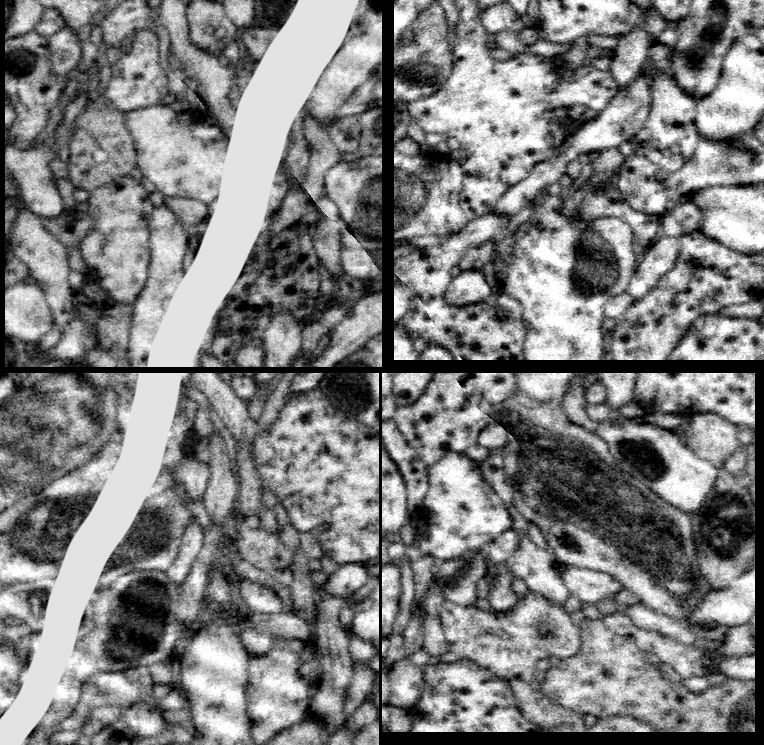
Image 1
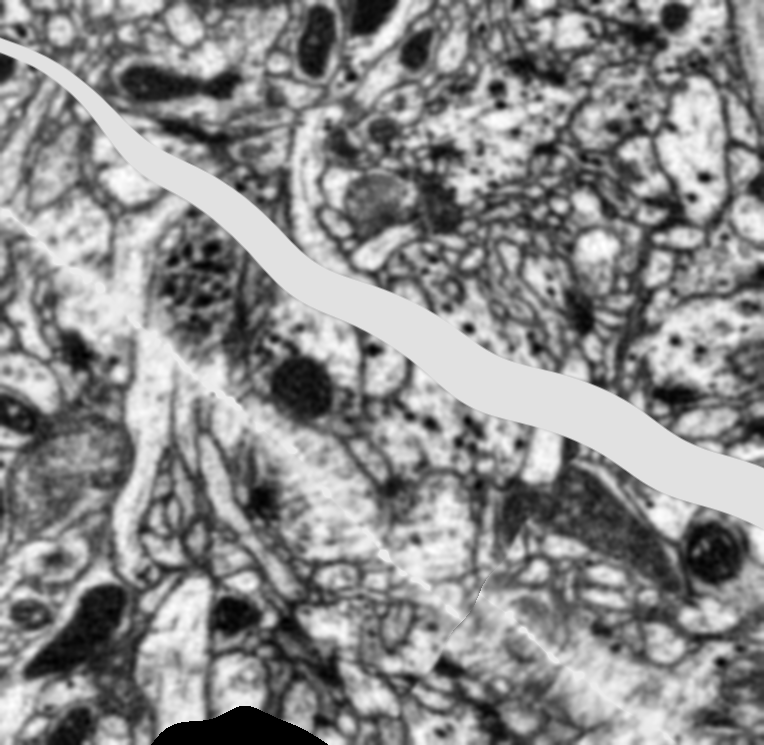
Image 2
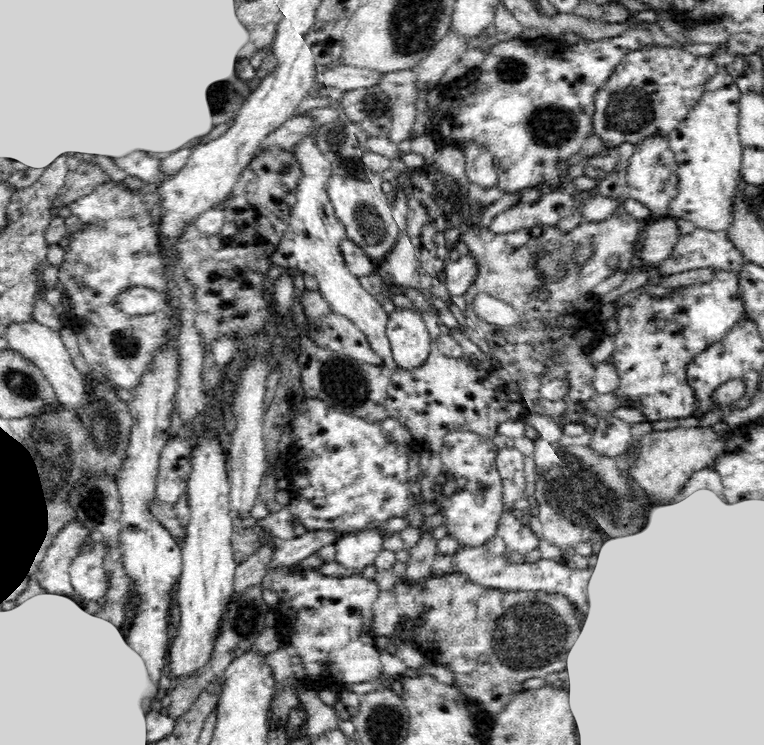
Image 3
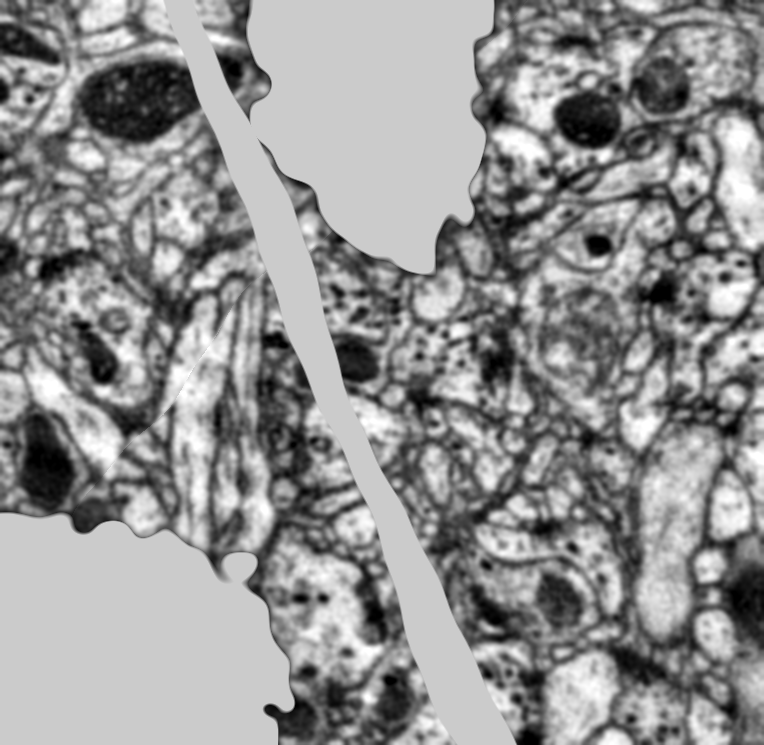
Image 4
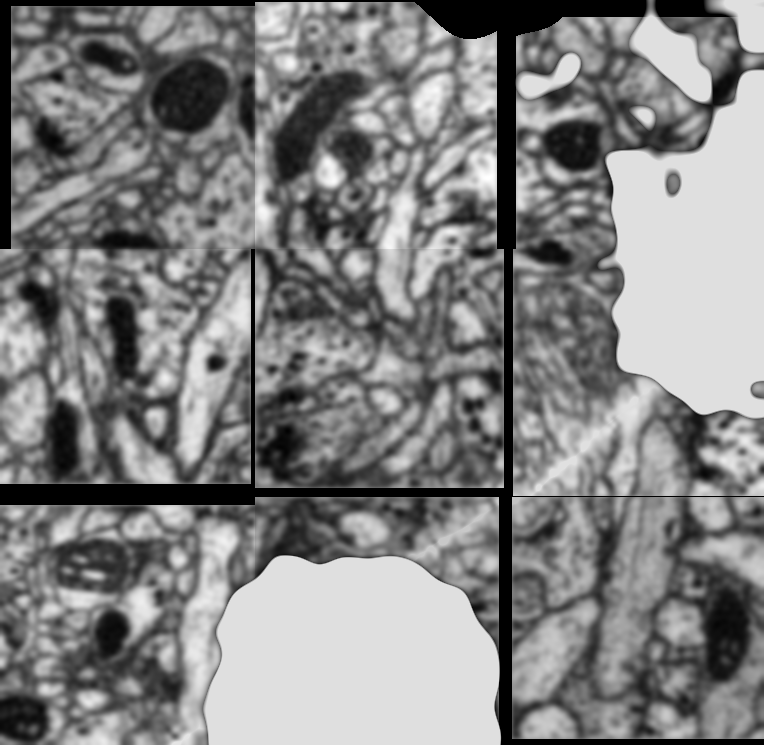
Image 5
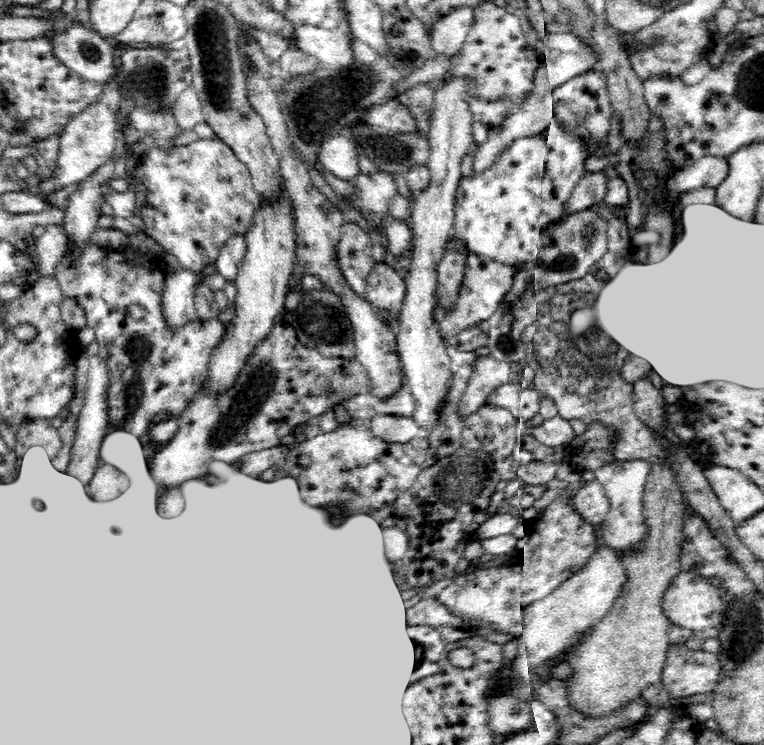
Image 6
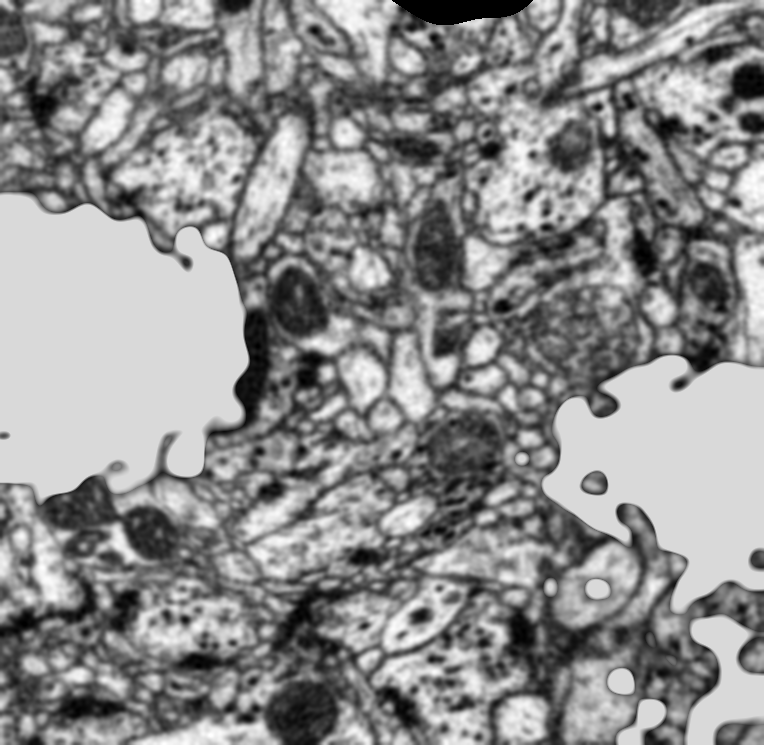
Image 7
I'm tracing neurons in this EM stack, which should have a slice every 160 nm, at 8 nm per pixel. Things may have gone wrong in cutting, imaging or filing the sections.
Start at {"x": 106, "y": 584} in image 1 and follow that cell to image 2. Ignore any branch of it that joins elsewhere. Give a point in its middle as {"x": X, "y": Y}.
{"x": 61, "y": 561}

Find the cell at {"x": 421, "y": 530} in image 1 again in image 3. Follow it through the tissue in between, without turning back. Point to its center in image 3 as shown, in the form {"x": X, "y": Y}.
{"x": 475, "y": 513}

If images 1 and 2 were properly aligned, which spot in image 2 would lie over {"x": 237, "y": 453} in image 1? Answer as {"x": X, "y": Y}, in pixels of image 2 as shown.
{"x": 206, "y": 471}

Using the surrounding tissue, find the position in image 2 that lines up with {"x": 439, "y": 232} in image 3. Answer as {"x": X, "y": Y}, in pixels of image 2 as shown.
{"x": 459, "y": 206}

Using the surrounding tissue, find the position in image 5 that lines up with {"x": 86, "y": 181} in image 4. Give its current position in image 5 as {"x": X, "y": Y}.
{"x": 145, "y": 173}

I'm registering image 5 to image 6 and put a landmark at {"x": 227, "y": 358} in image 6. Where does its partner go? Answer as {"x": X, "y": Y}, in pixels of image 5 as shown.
{"x": 215, "y": 339}

